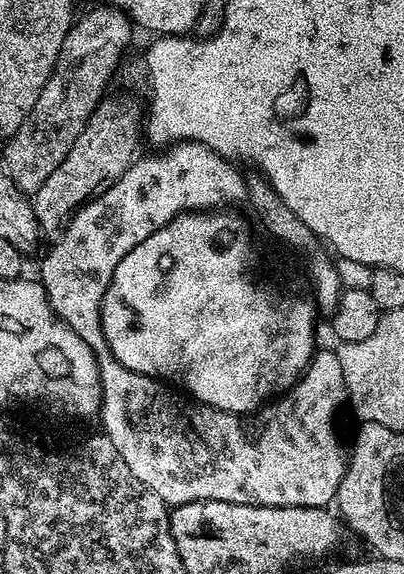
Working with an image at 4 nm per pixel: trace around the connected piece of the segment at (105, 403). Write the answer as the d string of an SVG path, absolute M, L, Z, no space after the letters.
M179 141L168 151L158 153L161 153L158 157L142 156L134 160L111 188L101 190L96 197L86 201L73 214L67 228L54 240L58 241L41 261L39 280L57 318L75 331L79 339L86 341L97 356L101 372L99 418L105 428L102 429L104 436L115 443L115 451L123 455L127 467L131 467L131 471L170 507L192 501L222 501L259 507L298 505L324 509L336 498L347 464L346 446L344 449L337 438L337 404L341 399L343 401L345 383L336 352L314 352L312 361L298 377L296 385L266 404L259 413L261 421L256 421L258 418L253 415L241 416L200 404L156 377L123 367L114 361L107 339L101 336L101 300L105 298L107 287L115 275L115 267L119 267L127 251L139 247L147 235L162 229L181 213L217 211L232 206L229 205L232 201L244 202L249 196L246 178L241 177L236 169L238 166L198 141Z

